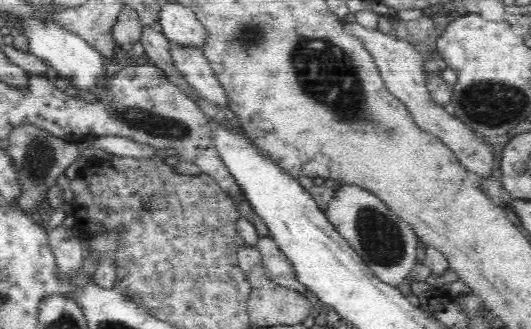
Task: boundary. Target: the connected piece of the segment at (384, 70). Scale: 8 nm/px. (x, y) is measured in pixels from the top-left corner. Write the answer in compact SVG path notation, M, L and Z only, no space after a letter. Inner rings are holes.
M350 19L344 20L342 26L349 35L361 40L367 51L370 51L383 81L386 83L386 87L390 90L390 94L397 96L406 104L411 116L415 119L415 123L427 132L438 136L443 143L447 143L454 154L458 155L463 167L477 173L477 176L489 177L492 173L493 161L495 161L491 147L481 143L475 137L477 132L473 128L467 127L463 121L459 120L459 117L451 116L451 113L448 113L447 109L443 108L430 95L425 81L427 69L423 66L421 55L411 47L411 44L407 43L407 41L401 41L401 39L395 39L391 35L379 33L377 29L363 27Z

